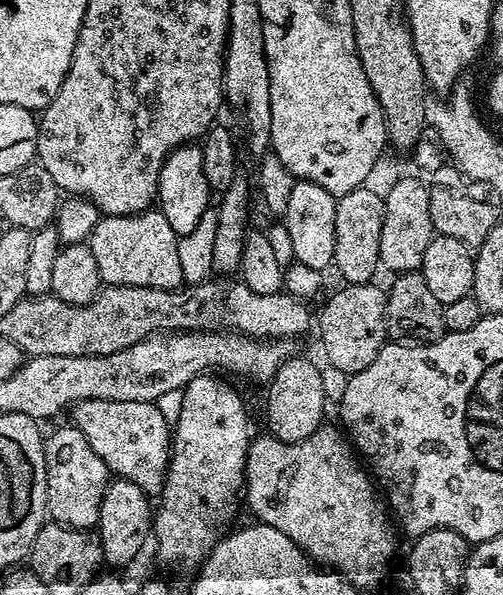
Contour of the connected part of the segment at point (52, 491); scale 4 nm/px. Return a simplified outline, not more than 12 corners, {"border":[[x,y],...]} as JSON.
{"border":[[72,424],[44,443],[48,517],[96,527],[107,464]]}

